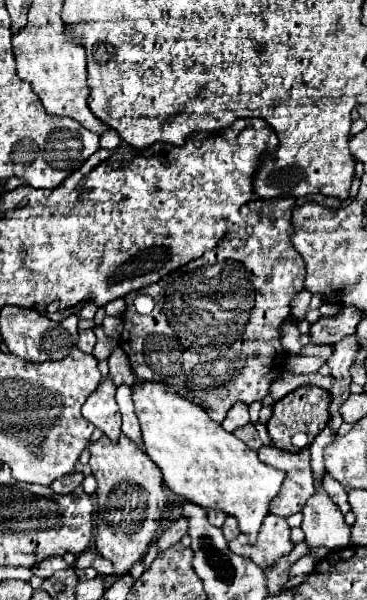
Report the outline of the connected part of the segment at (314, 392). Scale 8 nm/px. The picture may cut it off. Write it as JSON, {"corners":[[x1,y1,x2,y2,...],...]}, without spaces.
{"corners":[[299,386,297,390,293,390,291,394,287,394,285,398,277,400,273,404,273,414,267,422,267,430,269,436,273,440,273,444,281,450,295,450,291,438,297,432,305,432,309,436,309,440,313,442,313,438,323,430,323,426,329,420,329,404,331,404,331,394,319,386]]}

